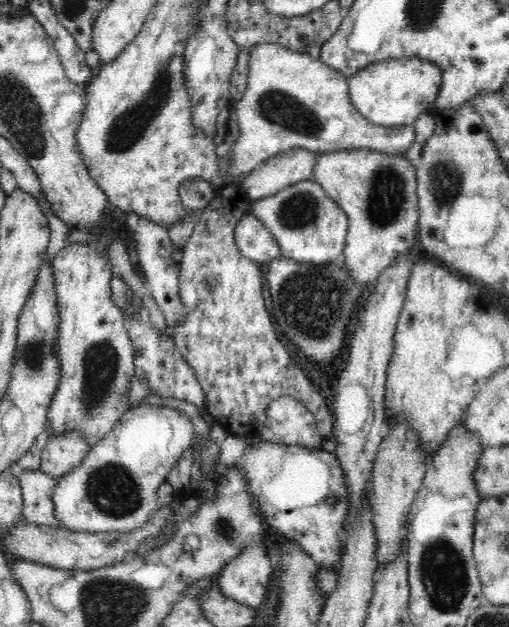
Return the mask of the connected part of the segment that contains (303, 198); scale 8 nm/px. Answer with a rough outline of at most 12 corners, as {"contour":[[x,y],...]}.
{"contour":[[314,179],[250,211],[286,260],[331,264],[348,217]]}

